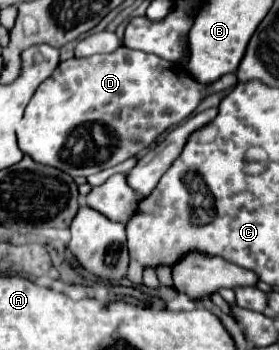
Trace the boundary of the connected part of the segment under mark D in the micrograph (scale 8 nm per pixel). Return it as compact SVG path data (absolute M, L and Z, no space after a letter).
M121 46L119 50L109 52L109 54L71 58L71 60L61 62L55 68L53 76L47 78L37 88L31 102L27 104L27 112L21 124L17 126L19 148L23 150L23 154L29 154L33 160L61 168L73 178L91 176L131 156L137 156L141 150L153 144L161 132L185 120L207 94L233 88L235 84L237 84L237 76L225 74L207 90L199 88L199 84L191 80L189 72L183 66L173 64L153 54L131 50L127 46Z

